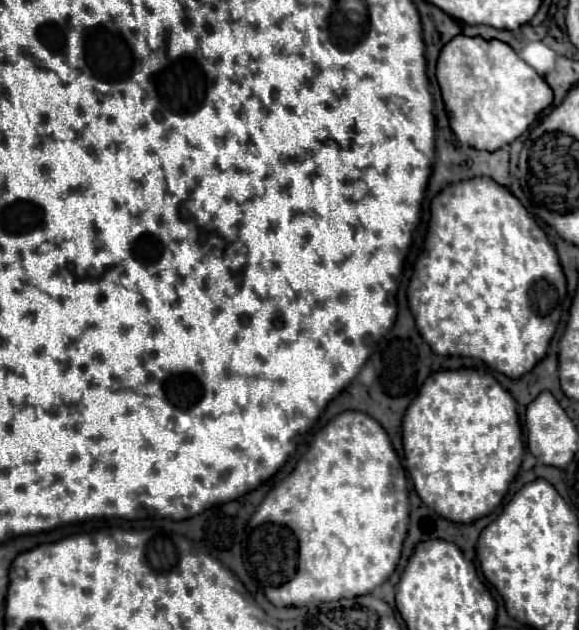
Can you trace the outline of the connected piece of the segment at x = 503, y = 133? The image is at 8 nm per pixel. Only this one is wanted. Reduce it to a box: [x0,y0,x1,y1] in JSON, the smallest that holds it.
[435,34,553,152]

